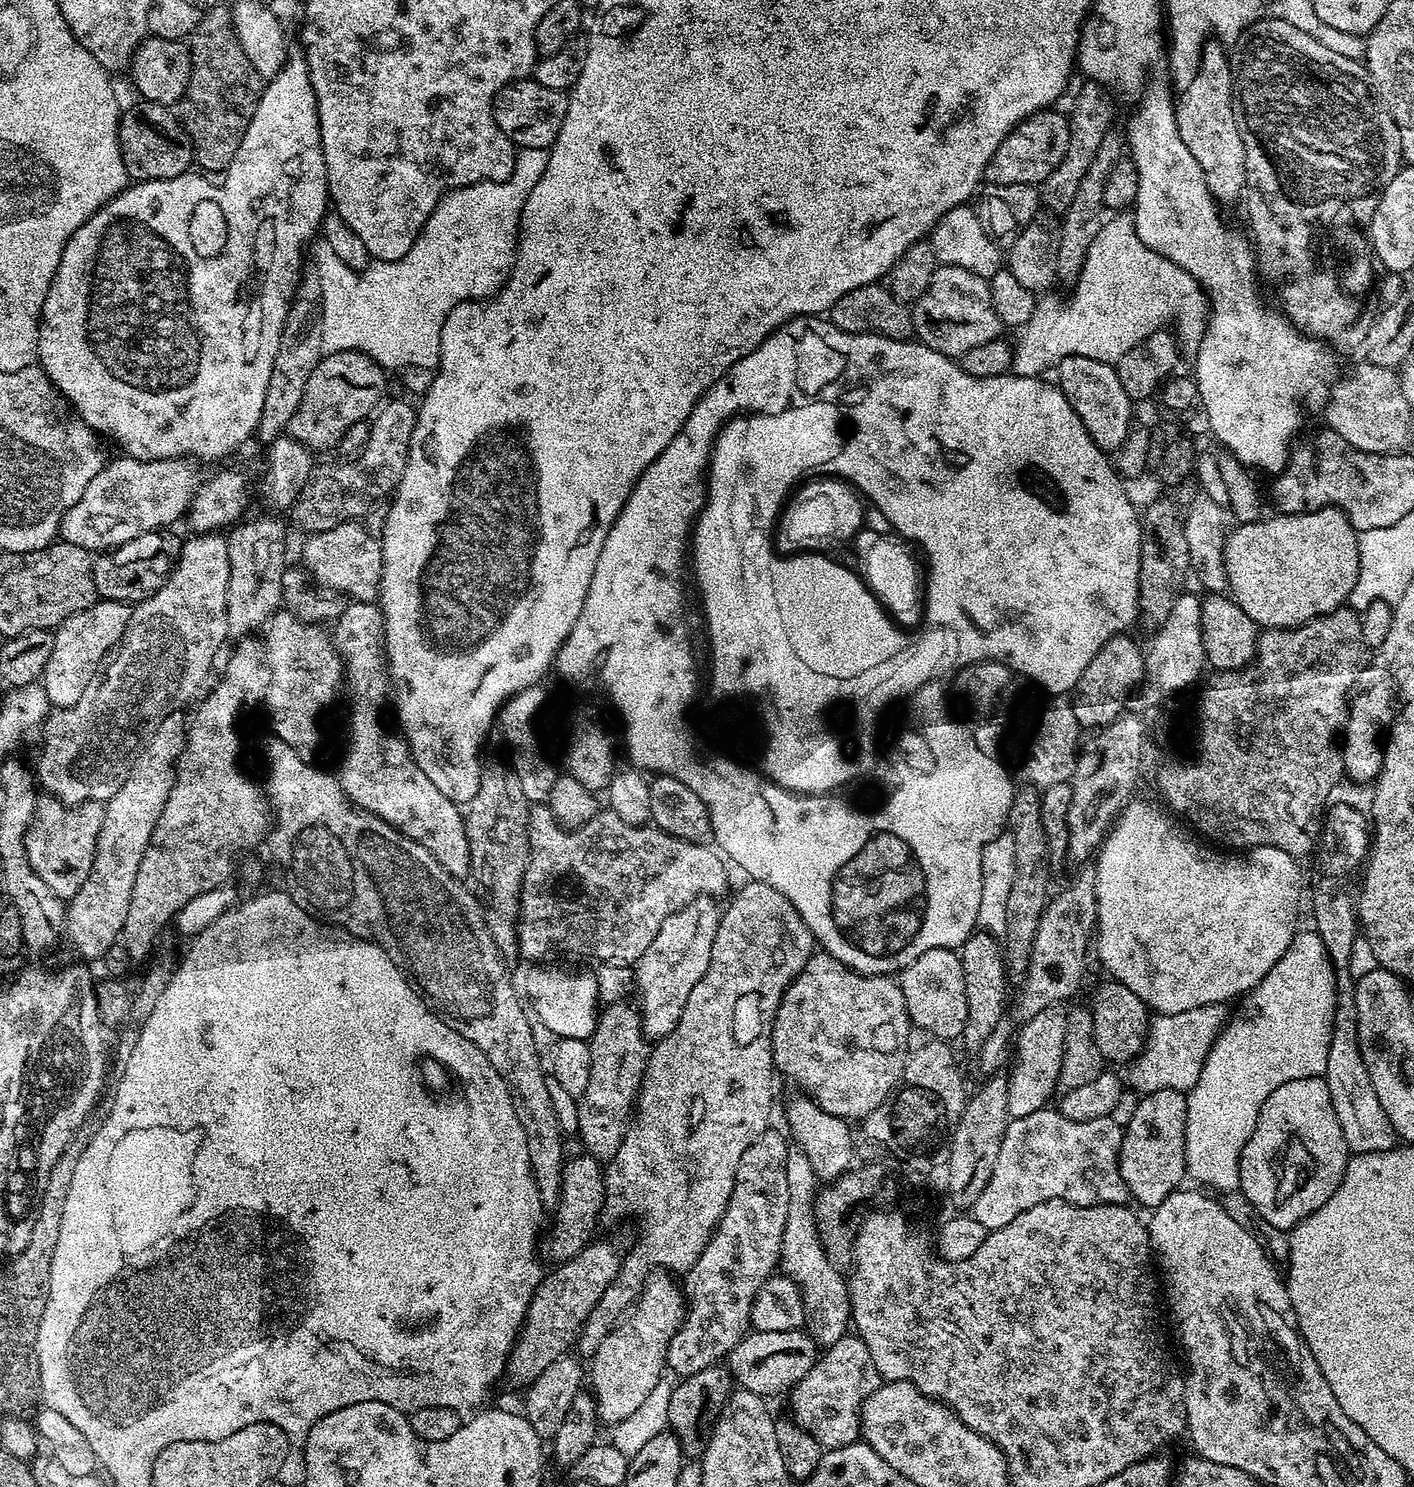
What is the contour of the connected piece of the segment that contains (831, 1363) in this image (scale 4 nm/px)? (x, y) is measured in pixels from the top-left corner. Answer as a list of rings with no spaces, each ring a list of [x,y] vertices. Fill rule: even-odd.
[[[845,1334],[840,1341],[823,1349],[810,1374],[806,1374],[806,1378],[802,1378],[802,1382],[792,1389],[791,1419],[795,1420],[798,1426],[802,1426],[802,1430],[811,1434],[826,1450],[850,1446],[857,1443],[862,1436],[860,1407],[866,1402],[866,1398],[870,1398],[870,1394],[874,1394],[874,1390],[879,1388],[881,1383],[882,1377],[874,1366],[874,1358],[870,1358],[870,1350],[866,1350],[866,1342],[862,1342],[855,1334]]]

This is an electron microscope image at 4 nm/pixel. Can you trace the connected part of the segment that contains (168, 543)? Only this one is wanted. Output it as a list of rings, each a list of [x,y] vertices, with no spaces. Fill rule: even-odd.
[[[160,530],[147,532],[111,551],[99,553],[92,561],[97,597],[102,600],[121,600],[123,604],[135,606],[162,590],[180,557],[181,545],[179,539],[164,534]]]

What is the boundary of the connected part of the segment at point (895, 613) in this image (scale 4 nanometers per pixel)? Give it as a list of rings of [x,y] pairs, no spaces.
[[[861,530],[854,537],[856,544],[856,560],[860,563],[858,567],[859,575],[867,584],[869,591],[879,600],[881,607],[892,617],[896,624],[903,629],[913,629],[925,619],[926,613],[926,584],[922,579],[922,568],[916,565],[916,560],[903,548],[905,545],[899,539],[891,540],[888,536],[883,536],[880,532],[868,532]]]

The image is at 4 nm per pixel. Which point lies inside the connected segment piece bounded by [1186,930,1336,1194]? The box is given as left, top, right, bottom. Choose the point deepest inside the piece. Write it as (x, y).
(1282, 1031)

